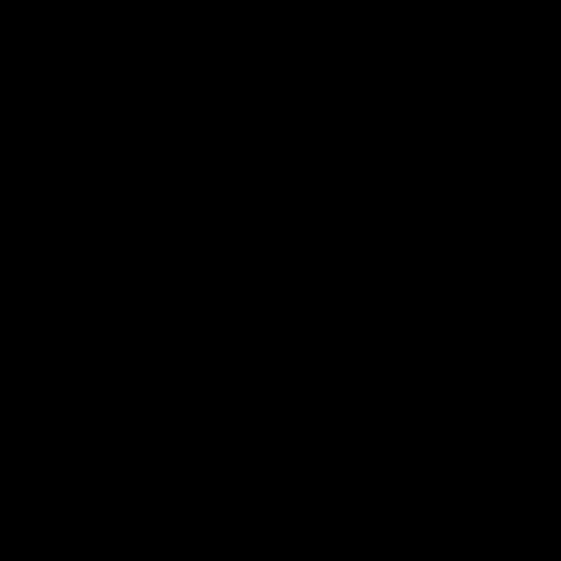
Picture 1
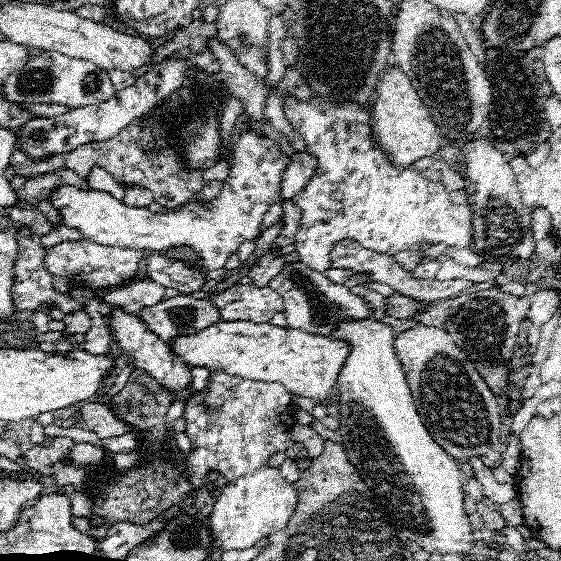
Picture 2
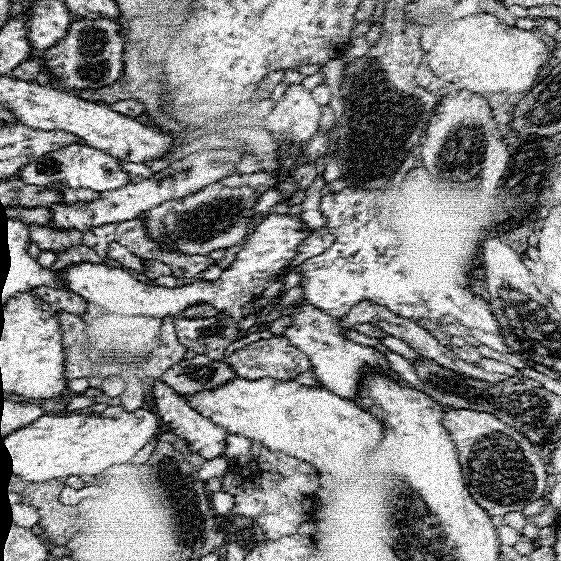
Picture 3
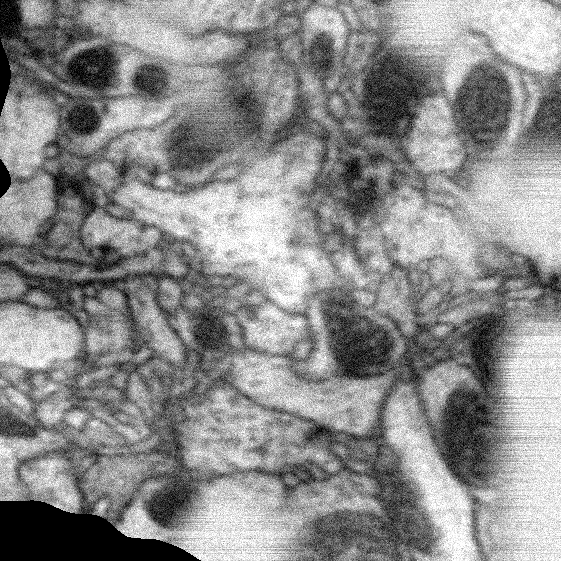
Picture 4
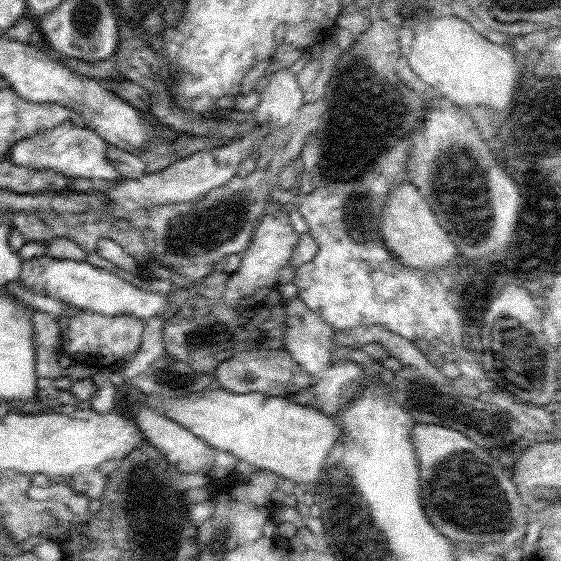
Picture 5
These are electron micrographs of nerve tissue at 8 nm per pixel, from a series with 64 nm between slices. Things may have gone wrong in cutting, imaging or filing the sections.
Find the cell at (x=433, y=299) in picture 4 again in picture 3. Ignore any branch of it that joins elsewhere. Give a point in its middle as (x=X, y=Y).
(x=470, y=354)

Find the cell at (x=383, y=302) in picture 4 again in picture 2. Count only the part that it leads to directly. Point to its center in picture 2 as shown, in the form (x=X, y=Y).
(x=359, y=279)

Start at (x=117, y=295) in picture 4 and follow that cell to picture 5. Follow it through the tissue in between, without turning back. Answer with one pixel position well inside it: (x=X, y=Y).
(x=82, y=388)

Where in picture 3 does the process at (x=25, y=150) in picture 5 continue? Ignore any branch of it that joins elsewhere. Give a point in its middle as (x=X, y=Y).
(x=77, y=166)

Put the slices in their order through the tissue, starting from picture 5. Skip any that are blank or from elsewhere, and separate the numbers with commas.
5, 3, 2, 4

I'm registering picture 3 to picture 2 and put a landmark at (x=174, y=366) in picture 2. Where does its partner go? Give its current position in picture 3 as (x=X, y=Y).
(x=203, y=427)

